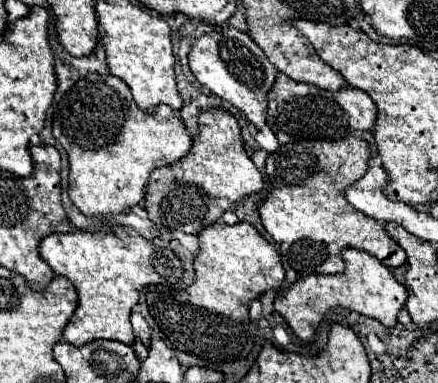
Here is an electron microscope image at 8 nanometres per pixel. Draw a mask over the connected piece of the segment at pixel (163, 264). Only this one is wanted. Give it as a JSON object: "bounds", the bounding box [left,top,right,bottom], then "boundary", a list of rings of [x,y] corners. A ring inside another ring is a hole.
{"bounds":[40,227,182,345],"boundary":[[[132,227],[50,233],[40,241],[40,257],[54,273],[70,279],[76,287],[78,305],[62,333],[72,345],[84,345],[94,339],[114,339],[130,345],[136,339],[130,327],[130,313],[142,287],[150,283],[174,283],[182,275],[182,263],[170,249],[156,247]]]}

